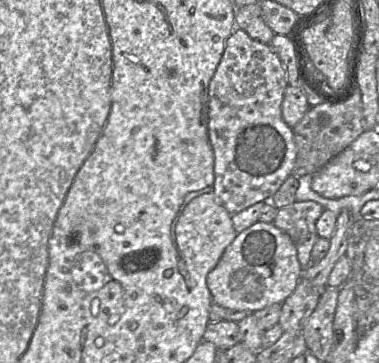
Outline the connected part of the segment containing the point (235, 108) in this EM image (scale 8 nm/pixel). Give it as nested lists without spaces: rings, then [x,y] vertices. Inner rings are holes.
[[[235,28],[209,83],[208,122],[209,141],[214,153],[214,191],[231,215],[258,202],[270,201],[283,182],[294,175],[296,144],[292,128],[282,116],[287,86],[286,70],[271,46],[252,39],[243,29]]]

